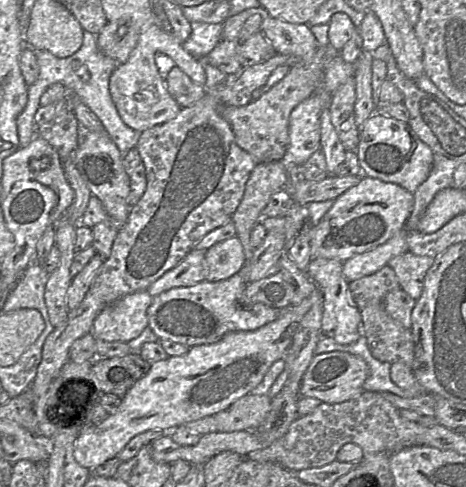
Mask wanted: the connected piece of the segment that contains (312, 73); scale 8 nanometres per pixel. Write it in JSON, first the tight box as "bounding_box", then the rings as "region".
{"bounding_box":[219,44,339,163],"region":[[[331,44],[318,46],[311,63],[294,62],[286,76],[259,98],[244,106],[223,106],[219,112],[231,125],[237,145],[259,163],[282,161],[289,143],[289,120],[293,109],[319,89],[327,64],[339,55]]]}

